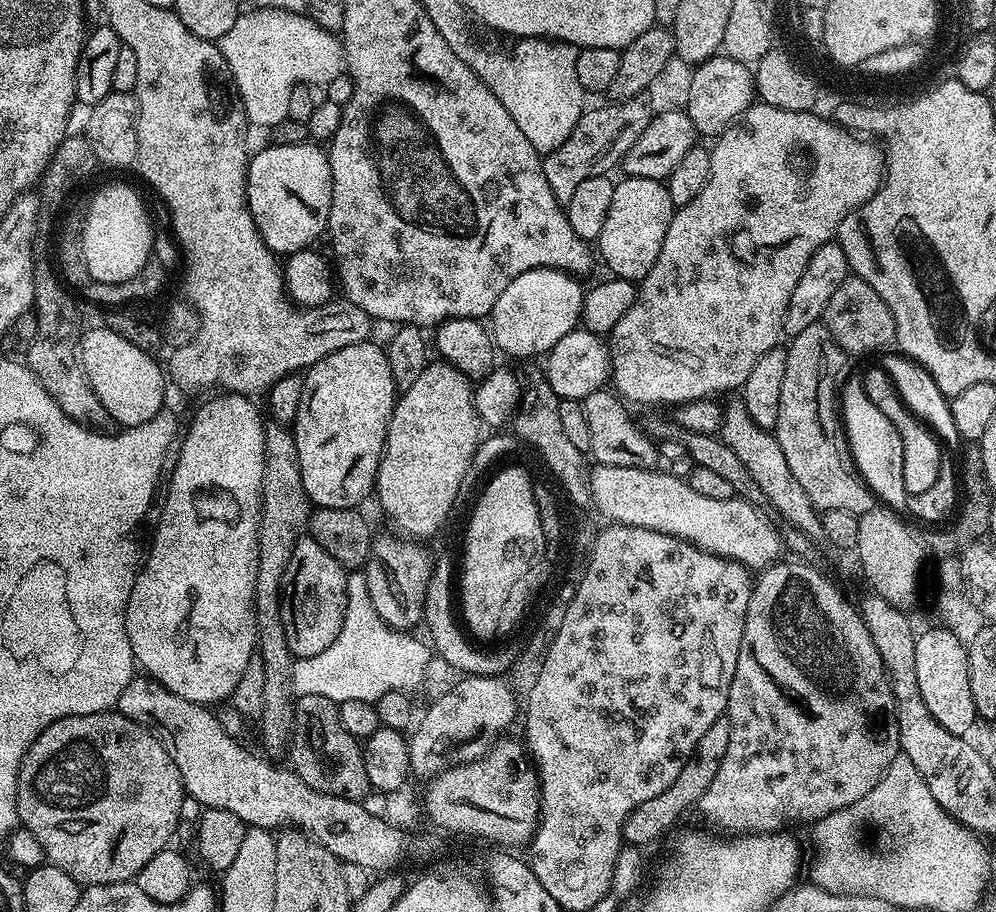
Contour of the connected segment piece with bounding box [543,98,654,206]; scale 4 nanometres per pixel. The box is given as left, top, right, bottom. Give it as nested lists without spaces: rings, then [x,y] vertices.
[[[637,98],[607,102],[601,108],[589,107],[578,118],[578,126],[574,126],[572,136],[543,157],[546,182],[550,182],[550,190],[554,190],[556,201],[561,206],[567,206],[575,188],[586,182],[586,178],[608,176],[611,168],[623,161],[630,146],[642,138],[642,130],[646,130],[654,115],[653,109],[648,109],[644,102]]]

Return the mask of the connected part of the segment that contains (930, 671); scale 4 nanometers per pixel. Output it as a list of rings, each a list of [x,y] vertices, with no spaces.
[[[945,626],[928,628],[916,637],[916,661],[918,662],[918,690],[926,710],[950,734],[967,737],[972,723],[977,723],[974,694],[970,694],[970,670],[968,669],[968,649],[966,644],[955,637]]]

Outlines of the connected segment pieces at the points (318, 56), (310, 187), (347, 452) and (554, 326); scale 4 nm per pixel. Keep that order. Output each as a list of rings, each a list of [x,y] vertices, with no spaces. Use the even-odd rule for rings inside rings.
[[[257,8],[237,16],[234,26],[218,41],[236,84],[236,93],[244,103],[249,125],[264,130],[288,119],[290,90],[303,83],[326,86],[345,71],[341,41],[320,28],[309,15],[277,8]]]
[[[312,142],[267,147],[248,161],[248,209],[258,234],[268,249],[277,254],[311,249],[315,245],[312,243],[320,235],[323,237],[328,227],[332,175],[327,151]]]
[[[365,342],[346,346],[303,373],[302,402],[294,421],[298,446],[298,462],[302,470],[302,486],[316,508],[361,507],[367,496],[373,495],[384,443],[388,437],[388,419],[398,399],[398,389],[392,377],[388,353],[379,343]]]
[[[535,268],[526,274],[518,274],[502,294],[498,294],[498,302],[490,313],[490,331],[495,347],[508,356],[540,356],[543,357],[566,334],[576,331],[584,315],[586,299],[585,285],[580,285],[575,275],[561,272],[558,268]]]

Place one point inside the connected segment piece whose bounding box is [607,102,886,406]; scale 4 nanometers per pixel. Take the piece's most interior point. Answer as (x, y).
(781, 181)

